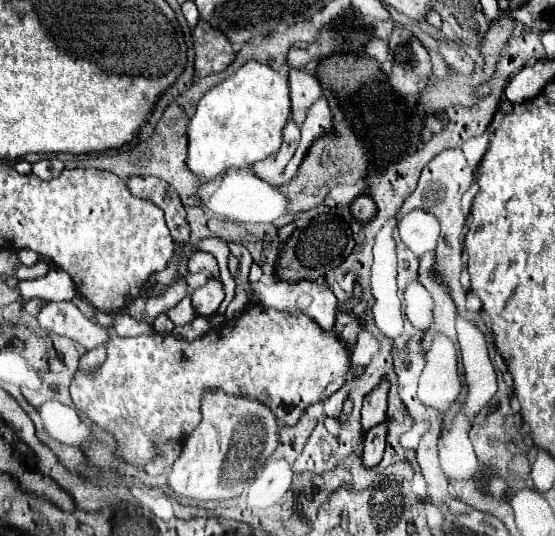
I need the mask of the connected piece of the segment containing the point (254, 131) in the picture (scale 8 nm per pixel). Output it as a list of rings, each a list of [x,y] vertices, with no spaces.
[[[247,62],[231,78],[211,88],[187,126],[187,166],[203,182],[211,182],[231,168],[249,168],[273,154],[281,144],[281,130],[291,112],[289,80],[267,64]]]

